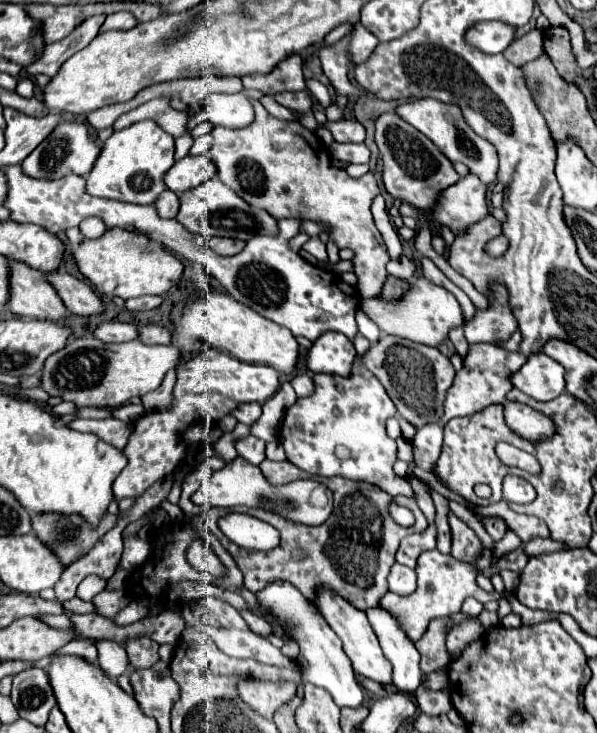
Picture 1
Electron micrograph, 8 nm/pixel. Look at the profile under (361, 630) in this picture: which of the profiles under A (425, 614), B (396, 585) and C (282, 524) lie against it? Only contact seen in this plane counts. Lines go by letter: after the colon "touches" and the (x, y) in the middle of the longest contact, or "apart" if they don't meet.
A: apart
B: apart
C: touches (339, 595)

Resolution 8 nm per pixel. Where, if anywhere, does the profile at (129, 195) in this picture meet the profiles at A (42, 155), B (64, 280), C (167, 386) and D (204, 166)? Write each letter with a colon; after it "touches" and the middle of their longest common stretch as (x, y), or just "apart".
A: touches (95, 160)
B: apart
C: apart
D: touches (165, 174)

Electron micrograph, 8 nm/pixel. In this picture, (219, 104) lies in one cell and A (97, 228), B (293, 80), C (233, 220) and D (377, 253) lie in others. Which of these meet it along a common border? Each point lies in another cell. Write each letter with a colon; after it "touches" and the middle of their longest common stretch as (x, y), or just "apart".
A: apart
B: touches (254, 90)
C: apart
D: touches (248, 123)

